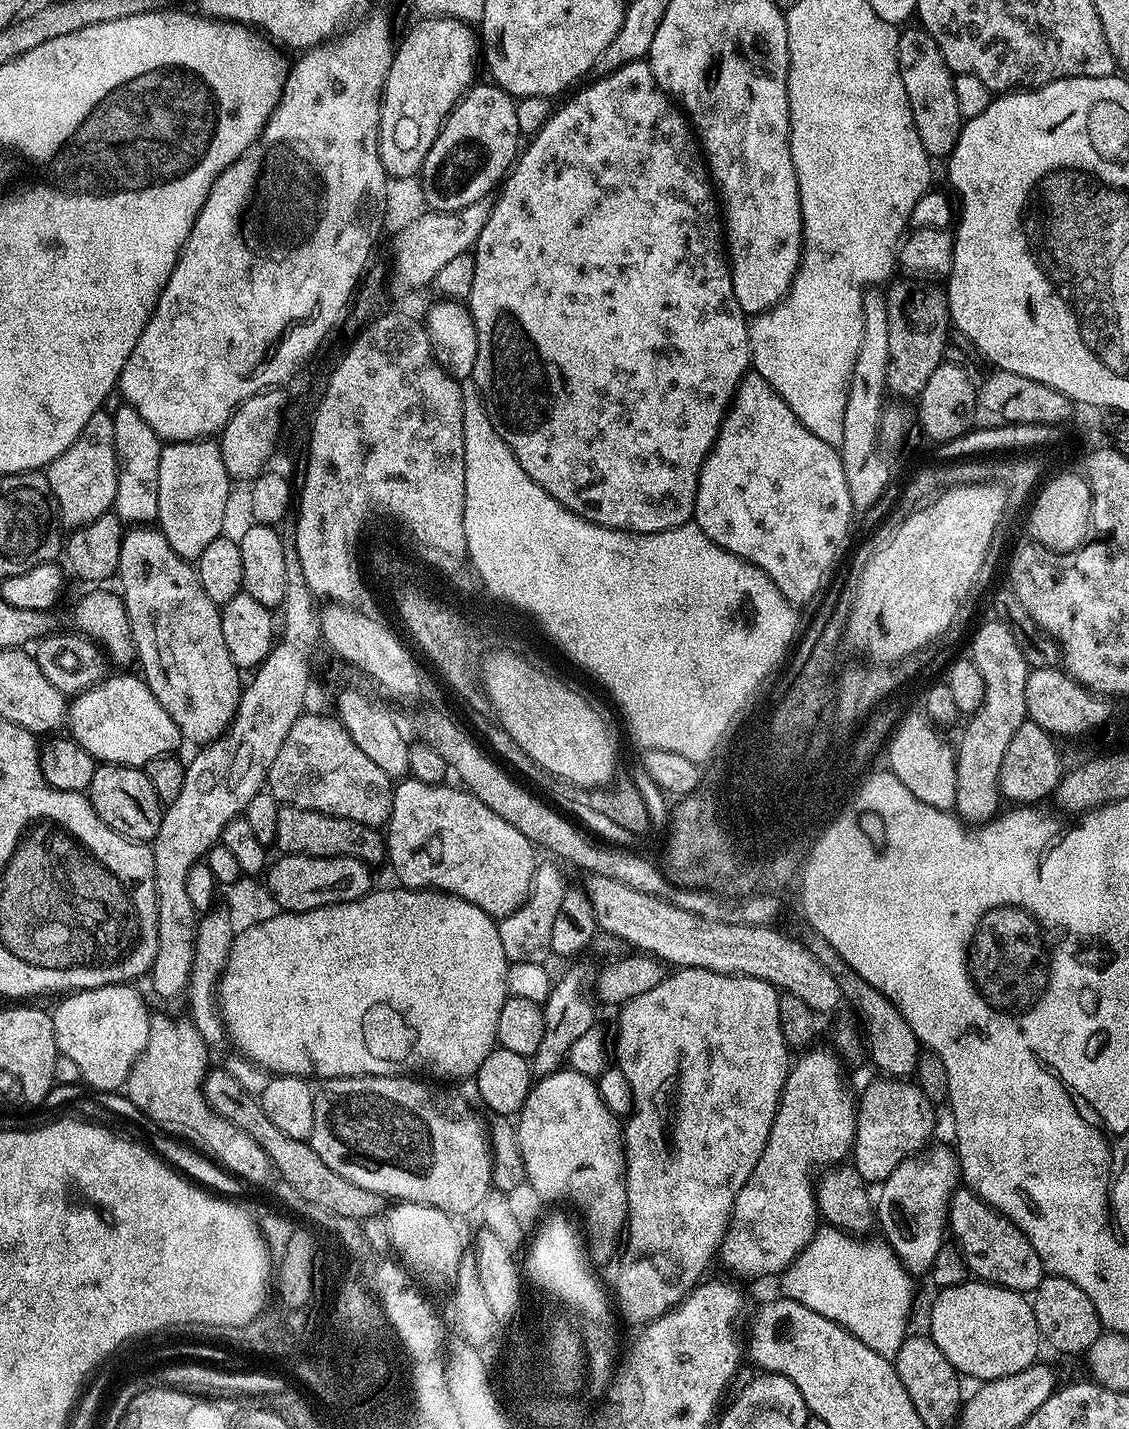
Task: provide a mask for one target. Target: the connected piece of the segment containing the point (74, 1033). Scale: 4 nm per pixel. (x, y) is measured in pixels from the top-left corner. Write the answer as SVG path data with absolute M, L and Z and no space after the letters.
M127 983L76 990L64 997L50 1012L57 1053L78 1062L80 1079L85 1085L88 1083L100 1092L123 1089L133 1064L144 1053L152 1029L152 1016L143 994Z

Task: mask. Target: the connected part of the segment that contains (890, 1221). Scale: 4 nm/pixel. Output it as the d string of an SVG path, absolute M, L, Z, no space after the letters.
M935 1144L907 1156L878 1188L878 1224L884 1227L883 1237L914 1274L927 1273L934 1262L934 1254L945 1244L948 1207L962 1184L960 1159L955 1151L949 1145L947 1148L944 1144Z

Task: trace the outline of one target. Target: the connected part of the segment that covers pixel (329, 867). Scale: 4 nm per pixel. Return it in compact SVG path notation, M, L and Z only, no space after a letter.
M284 854L279 858L273 859L267 869L266 885L285 912L309 912L328 904L346 904L350 900L361 900L373 891L373 869L358 858L306 854Z

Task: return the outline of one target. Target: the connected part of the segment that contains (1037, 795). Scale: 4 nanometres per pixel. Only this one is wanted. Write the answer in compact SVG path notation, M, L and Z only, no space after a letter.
M1027 719L1018 726L1014 738L1010 738L1010 747L1006 749L1006 758L1002 758L1002 770L1000 771L1000 794L1005 801L1013 800L1011 803L1016 806L1036 806L1039 800L1044 800L1055 793L1060 784L1062 767L1060 768L1060 752L1056 749L1057 741L1051 732L1042 730L1034 721Z

